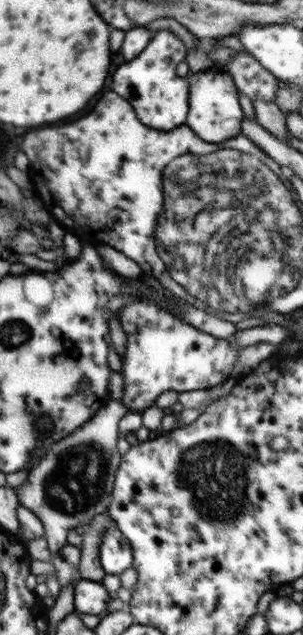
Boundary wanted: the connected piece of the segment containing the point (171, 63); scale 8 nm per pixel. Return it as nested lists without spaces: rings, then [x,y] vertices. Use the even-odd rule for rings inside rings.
[[[169,30],[153,33],[147,47],[129,63],[123,63],[113,75],[113,91],[125,99],[133,101],[137,107],[136,116],[141,123],[149,123],[149,127],[157,127],[161,131],[171,131],[185,123],[187,109],[191,109],[191,89],[187,89],[187,78],[177,77],[177,63],[185,59],[187,47],[177,39],[177,35]]]

